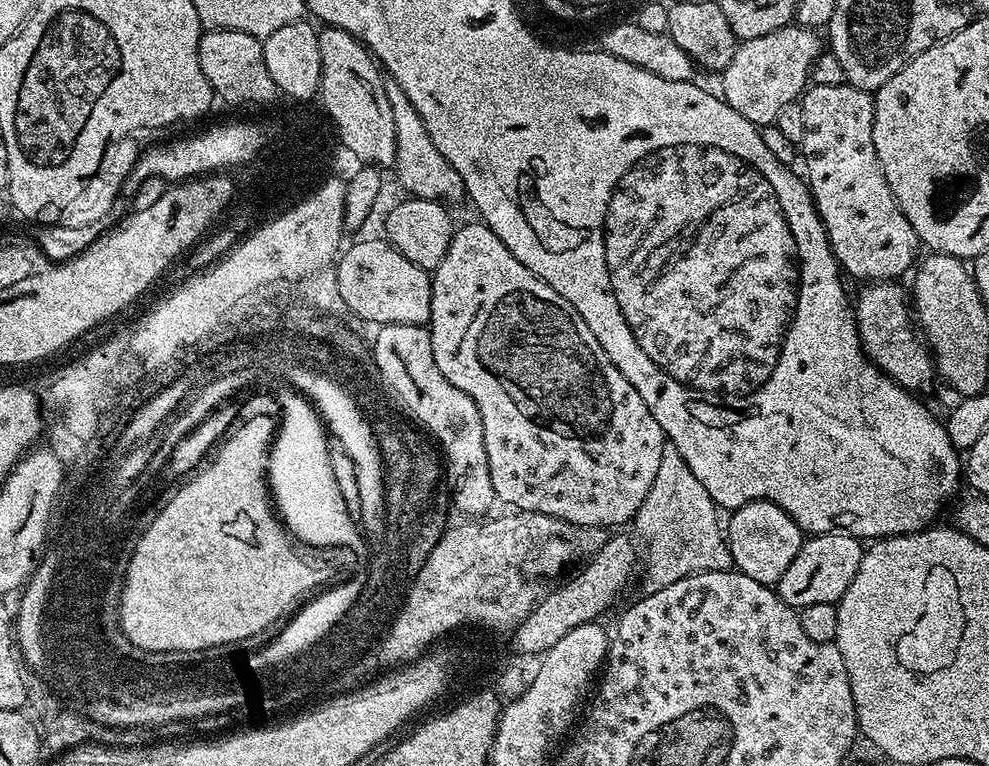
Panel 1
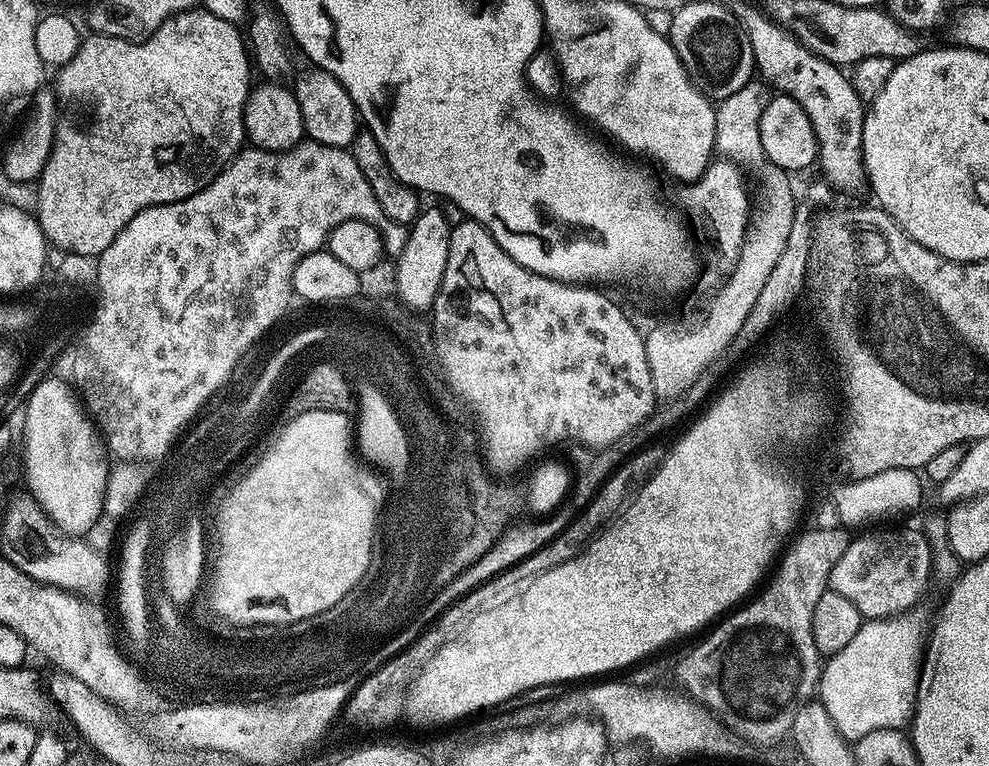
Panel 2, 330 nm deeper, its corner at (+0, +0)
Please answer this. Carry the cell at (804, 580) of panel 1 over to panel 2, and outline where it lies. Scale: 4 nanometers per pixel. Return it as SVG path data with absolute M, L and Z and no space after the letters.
M919 527L916 528L900 528L897 532L874 532L878 530L872 530L868 533L869 536L862 536L866 534L860 534L857 538L849 539L848 545L846 546L846 554L842 554L842 558L838 558L838 562L834 562L834 570L830 570L830 578L828 579L828 586L831 591L842 594L842 598L847 598L848 601L854 602L854 606L858 606L861 617L867 618L868 620L882 620L885 616L898 616L905 613L912 603L919 598L924 592L924 587L928 584L928 575L933 575L934 569L932 566L932 547L928 544L928 538L924 535L923 531Z

